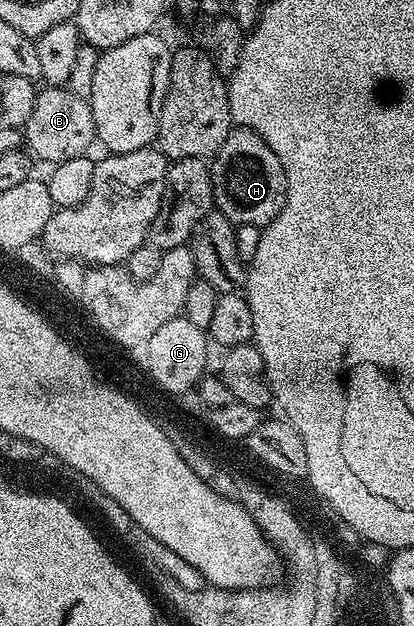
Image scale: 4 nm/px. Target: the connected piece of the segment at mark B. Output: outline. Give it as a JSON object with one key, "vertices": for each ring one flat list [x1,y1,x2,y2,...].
{"vertices":[[48,86,41,89,34,100,34,112,22,128,22,138,27,149,39,161,41,158,42,161,48,162,47,164,85,157,92,142,94,146,97,141,91,101,64,86]]}

